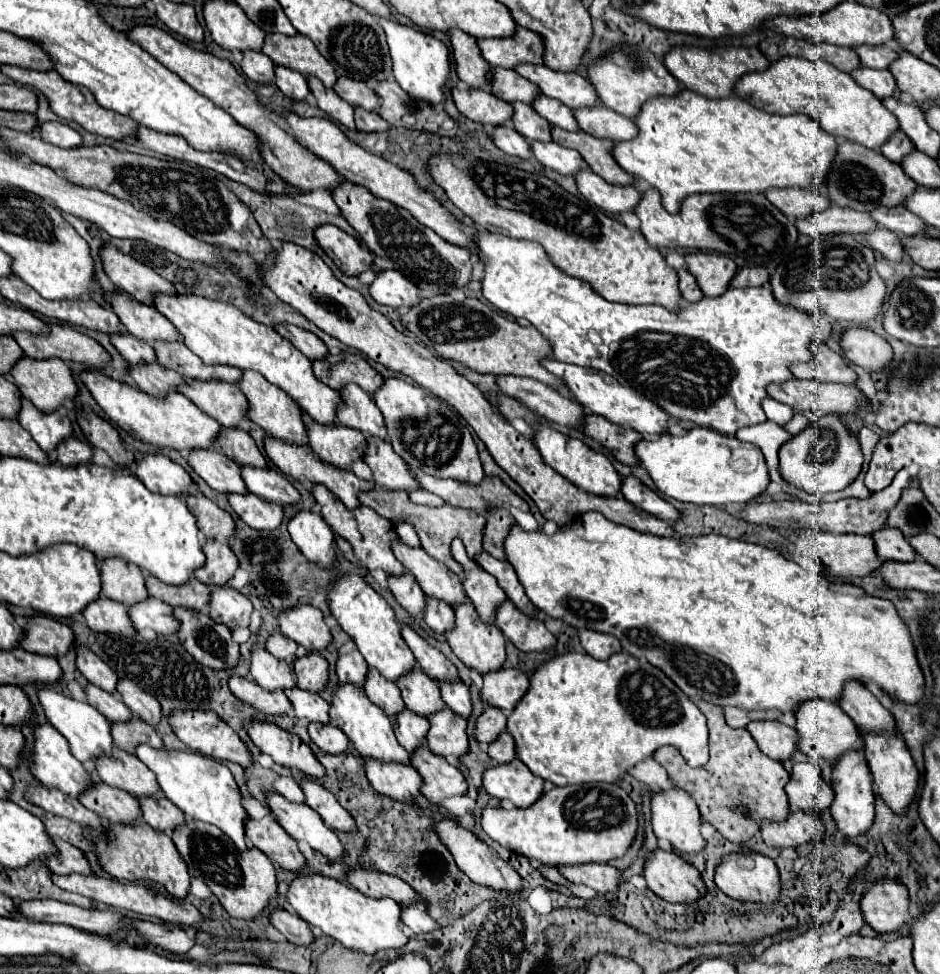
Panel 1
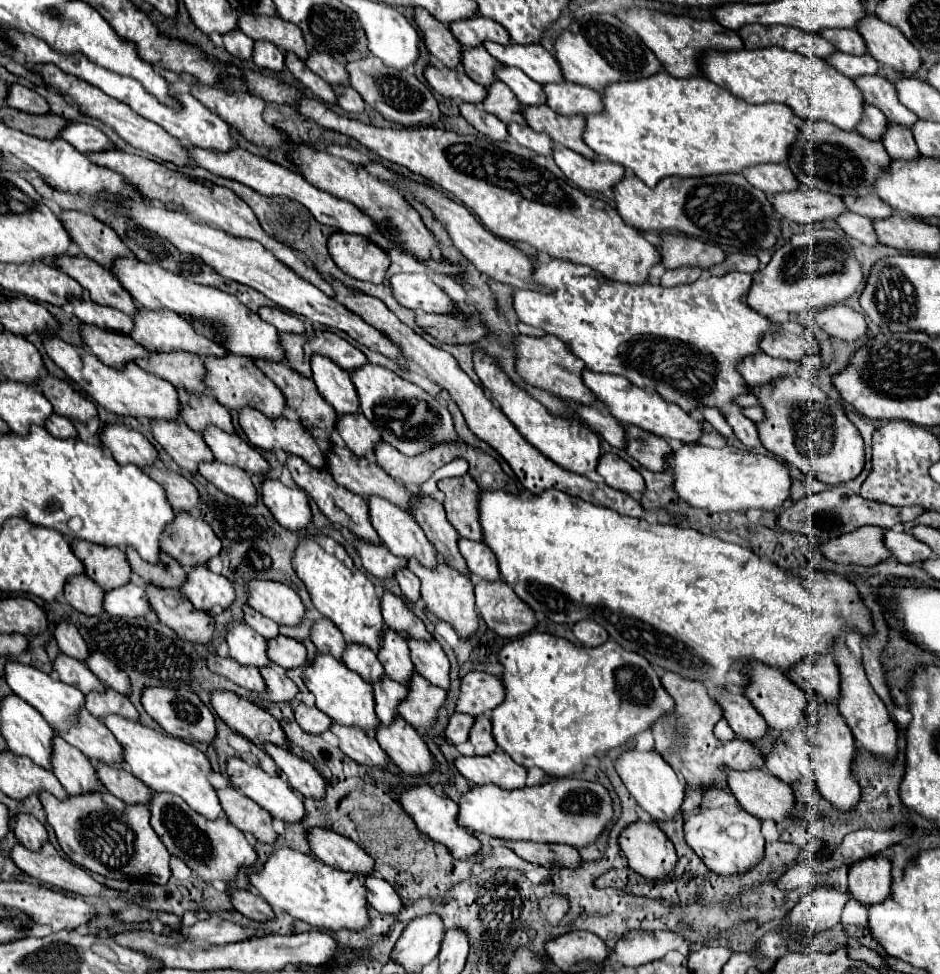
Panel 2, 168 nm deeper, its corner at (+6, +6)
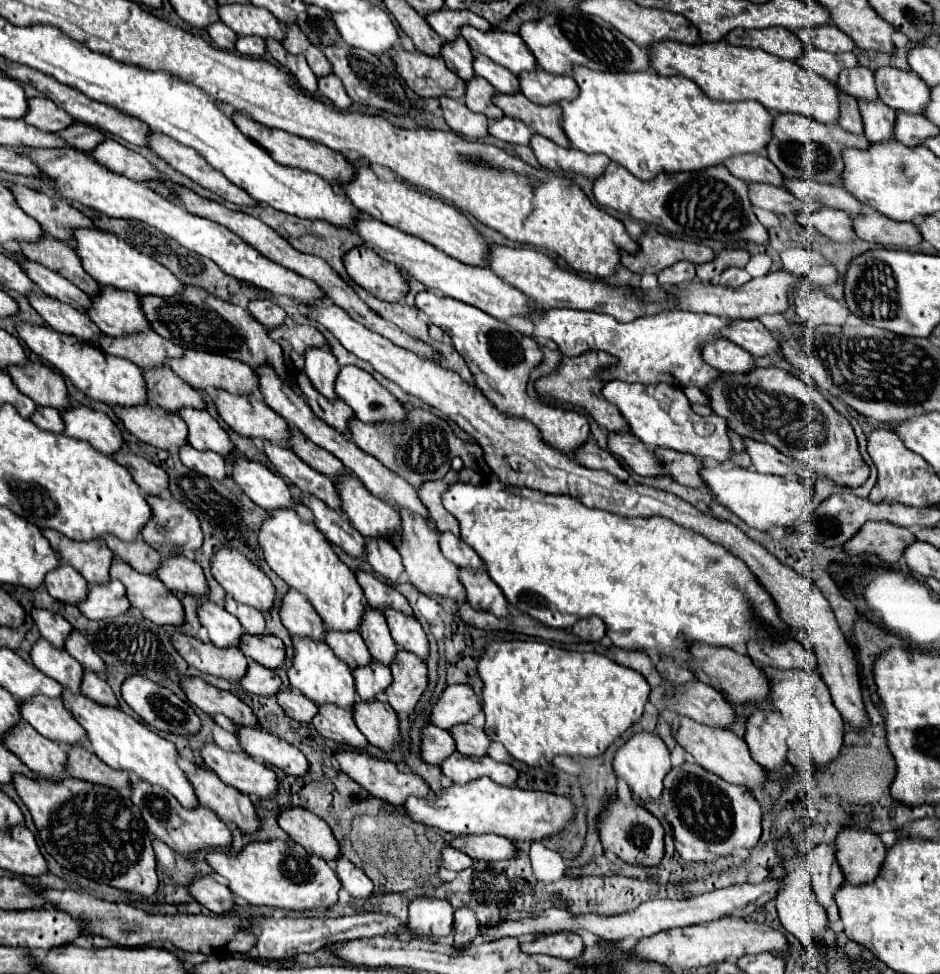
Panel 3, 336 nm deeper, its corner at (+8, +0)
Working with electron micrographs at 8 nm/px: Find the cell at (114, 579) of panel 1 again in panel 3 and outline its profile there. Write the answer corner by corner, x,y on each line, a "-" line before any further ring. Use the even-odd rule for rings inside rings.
45,529
43,535
49,539
51,547
59,553
61,561
75,567
91,585
103,585
111,581
109,569
113,563
113,551
103,539
91,543
75,543
57,531

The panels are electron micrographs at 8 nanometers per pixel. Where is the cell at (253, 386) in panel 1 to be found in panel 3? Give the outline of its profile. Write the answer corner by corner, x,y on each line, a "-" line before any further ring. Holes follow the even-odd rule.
185,351
183,359
169,359
169,367
179,377
183,377
193,389
199,389
199,391
215,393
215,391
223,389
233,395
261,395
257,373
251,367
247,367
245,363
225,357
225,355
215,355
215,353
207,353
207,351

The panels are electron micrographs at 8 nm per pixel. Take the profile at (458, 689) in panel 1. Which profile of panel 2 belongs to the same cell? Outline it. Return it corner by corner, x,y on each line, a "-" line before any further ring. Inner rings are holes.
405,635
411,651
411,661
415,671
421,673
429,683
449,689
449,659
445,657
441,645
435,639
413,639

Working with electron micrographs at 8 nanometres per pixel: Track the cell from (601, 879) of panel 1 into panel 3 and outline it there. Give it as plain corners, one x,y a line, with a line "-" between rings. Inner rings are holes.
467,835
467,837
457,837
453,841
455,849
461,849
469,853
473,859
483,859
491,861
487,857
493,857
493,861
503,861
503,859
515,859
519,855
517,845
505,837
499,835

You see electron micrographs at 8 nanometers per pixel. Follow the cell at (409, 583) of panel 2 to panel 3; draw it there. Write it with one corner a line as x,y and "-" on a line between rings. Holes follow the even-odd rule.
367,539
367,547
369,547
369,551
367,551
367,557
369,557
367,563
379,575
383,575
385,579
389,579
393,583
399,583
401,577
403,577
405,567
403,567
403,563
399,559
397,549
389,541
385,541
385,539
379,539
379,541

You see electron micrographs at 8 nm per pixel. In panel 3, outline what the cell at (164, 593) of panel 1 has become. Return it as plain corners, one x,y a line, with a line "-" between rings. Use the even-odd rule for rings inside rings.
105,535
103,539
107,541
107,547
115,553
115,557
127,561
127,565
131,565
135,571
145,575
157,575
161,555
153,547
149,547
141,537
135,543
123,543
113,535

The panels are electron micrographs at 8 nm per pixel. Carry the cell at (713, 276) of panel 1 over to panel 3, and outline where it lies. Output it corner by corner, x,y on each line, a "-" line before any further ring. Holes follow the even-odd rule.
649,229
643,235
639,247
641,247
639,253
621,257
621,263
639,275
645,273
657,275
659,271
675,265
677,261
691,261
695,265
701,265
709,263
709,259
715,257
715,253
707,245
673,239
655,229

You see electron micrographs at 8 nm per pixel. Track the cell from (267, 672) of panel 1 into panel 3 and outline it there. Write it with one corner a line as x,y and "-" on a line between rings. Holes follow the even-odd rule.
205,601
197,611
203,627
207,627
211,643
215,647
241,647
243,643
243,627
239,627
239,621
225,611
223,605
215,605

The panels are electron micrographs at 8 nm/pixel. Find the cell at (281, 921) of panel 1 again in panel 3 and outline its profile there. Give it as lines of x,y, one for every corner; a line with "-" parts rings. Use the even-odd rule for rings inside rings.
201,877
201,879
193,881
189,891
201,905
205,905
209,911
213,911
217,915
229,915
237,907
231,889
227,885
215,881
213,877

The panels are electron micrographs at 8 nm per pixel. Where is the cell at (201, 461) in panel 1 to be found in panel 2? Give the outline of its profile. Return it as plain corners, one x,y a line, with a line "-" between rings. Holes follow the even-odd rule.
181,419
149,421
149,425
151,425
151,435
155,437
155,441
183,469
197,473
197,465
201,461
213,459
213,455
209,453
209,447
205,445
203,437
197,431
189,429

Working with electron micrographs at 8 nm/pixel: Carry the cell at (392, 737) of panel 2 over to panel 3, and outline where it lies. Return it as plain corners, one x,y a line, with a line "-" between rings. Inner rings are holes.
377,699
373,703
359,701
353,709
353,719
367,741
381,751
393,751
403,741
399,731
399,717
383,699

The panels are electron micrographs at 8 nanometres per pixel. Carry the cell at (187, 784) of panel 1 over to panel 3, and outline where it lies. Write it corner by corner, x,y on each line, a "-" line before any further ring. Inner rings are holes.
65,689
63,703
73,713
73,717
85,727
89,741
91,741
91,749
95,751
95,755
99,755
101,761
105,761
113,769
127,771
133,779
147,781
151,785
159,785
159,787
167,789
187,809
199,807
199,799
195,795
195,789
191,787
187,775
183,773
183,769
177,763
179,751
171,741
159,737
147,725
135,721
131,715
123,713
121,709
97,705
97,703
89,701
87,697
83,697
81,693
73,695
71,691

